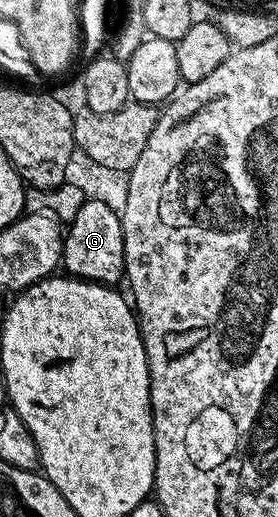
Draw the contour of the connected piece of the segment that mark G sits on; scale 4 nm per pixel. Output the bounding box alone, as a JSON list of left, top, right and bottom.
[62,199,126,286]

